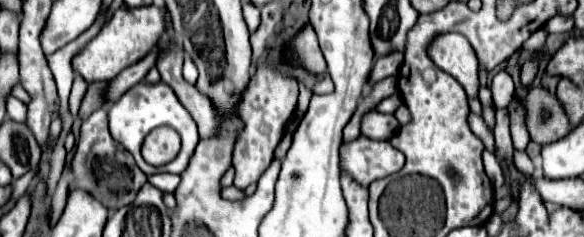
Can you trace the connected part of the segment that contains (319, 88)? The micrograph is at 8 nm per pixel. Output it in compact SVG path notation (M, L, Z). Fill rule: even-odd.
M326 74L323 78L319 78L313 86L313 94L329 94L334 90L334 84L329 76Z

